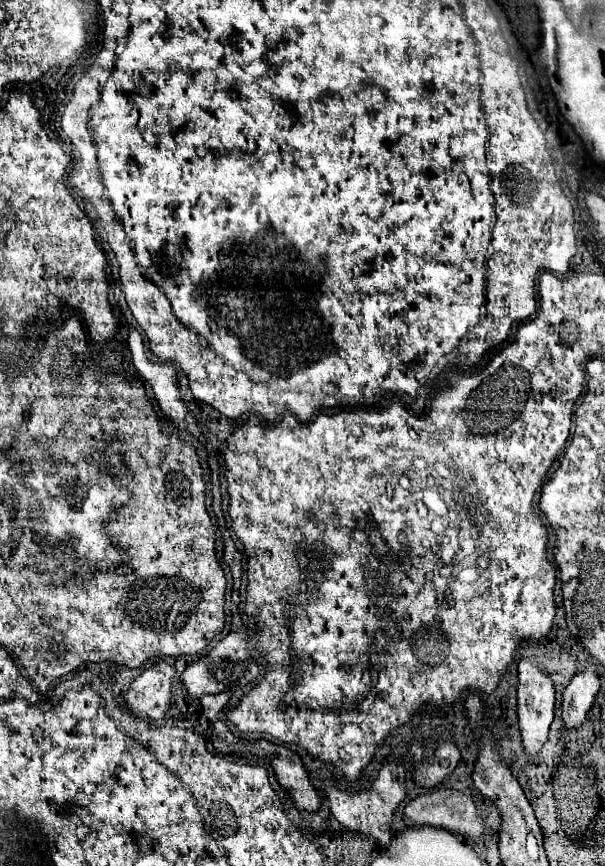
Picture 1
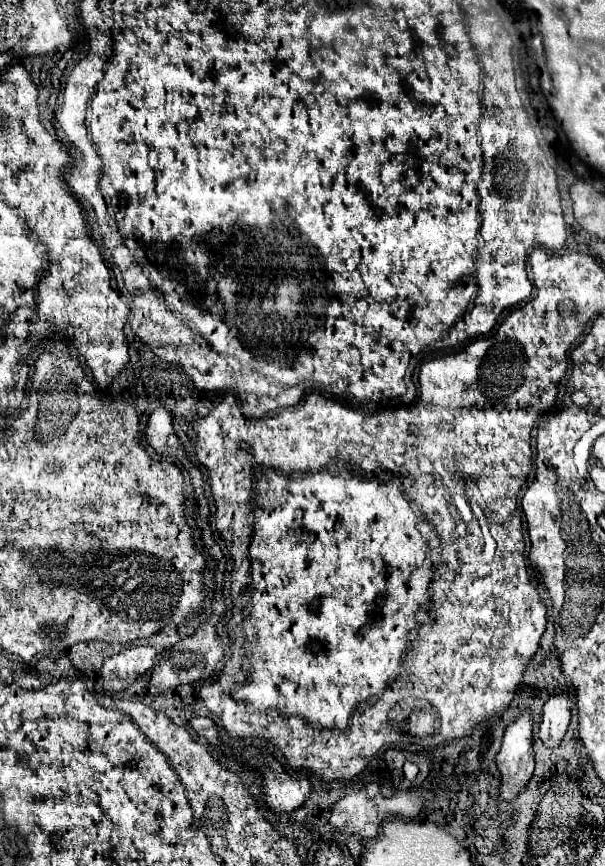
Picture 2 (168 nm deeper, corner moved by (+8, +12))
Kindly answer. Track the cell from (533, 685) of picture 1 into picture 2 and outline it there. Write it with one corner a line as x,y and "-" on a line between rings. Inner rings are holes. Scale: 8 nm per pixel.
527,708
519,710
515,722
505,728
503,746
497,754
501,772
501,798
513,802
517,792
525,788
533,774
533,714

